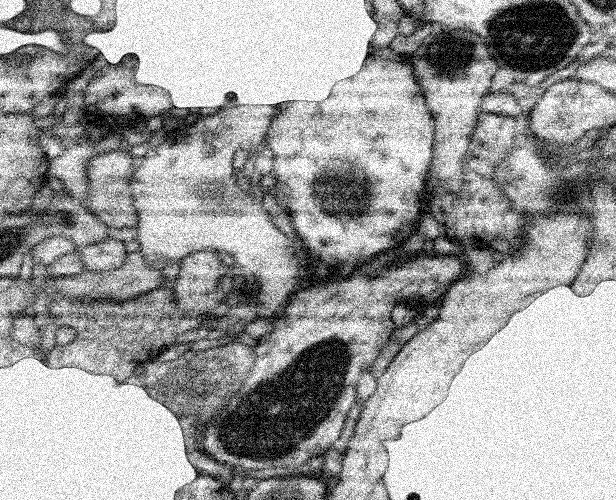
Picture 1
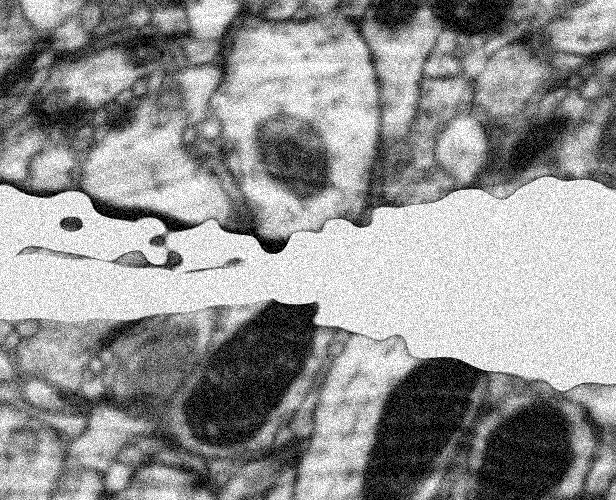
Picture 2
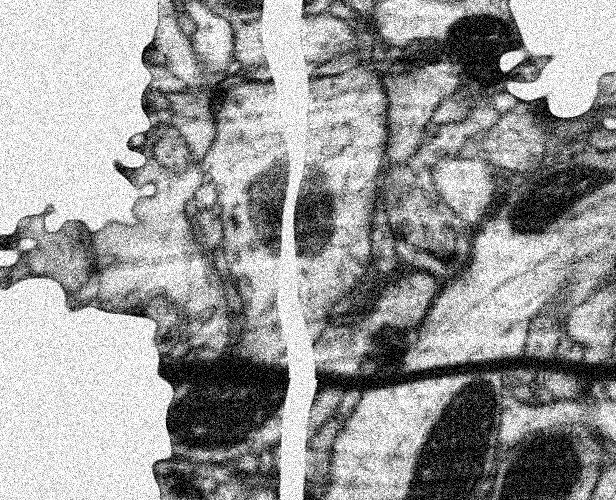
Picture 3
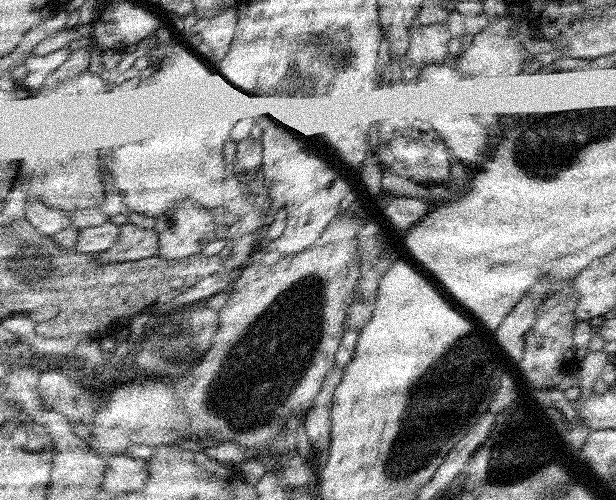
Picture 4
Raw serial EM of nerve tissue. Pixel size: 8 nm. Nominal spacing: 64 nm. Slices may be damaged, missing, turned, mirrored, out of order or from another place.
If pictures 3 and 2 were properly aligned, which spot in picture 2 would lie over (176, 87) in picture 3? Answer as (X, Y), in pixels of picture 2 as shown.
(189, 30)

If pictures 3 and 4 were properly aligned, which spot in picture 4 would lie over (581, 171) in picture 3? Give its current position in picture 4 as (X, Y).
(580, 115)

